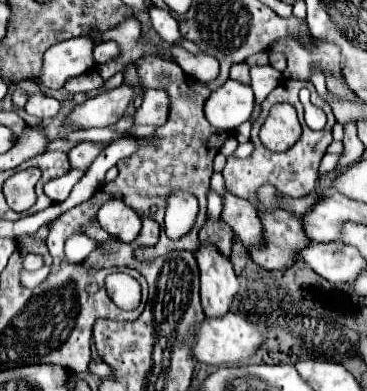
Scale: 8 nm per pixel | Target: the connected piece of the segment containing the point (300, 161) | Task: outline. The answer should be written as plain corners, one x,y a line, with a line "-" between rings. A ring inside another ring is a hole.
283,79
283,81
279,83
279,87
273,89
273,91
267,95
267,99
263,101
261,107
263,107
263,109
261,109
257,120
252,124
250,132
250,141
255,143
255,153
253,153
249,159
237,159
237,157
233,157
233,155
227,157
227,165
225,165
225,169
223,169
225,185
229,187
231,193
235,193
237,197
243,197
243,199
247,199
247,201
255,201
257,191
259,191
259,187
263,187
263,185
273,185
281,197
305,197
305,195
309,195
309,193
315,189
315,183
317,183
317,177
319,177
317,169
319,169
321,157
325,155
325,151
327,151
327,147
329,147
329,143
331,143
331,127
333,127
333,123
335,123
335,117
333,117
331,107
317,95
317,91
315,91
315,87
313,87
311,81
295,81
295,79
-
301,87
309,87
309,89
311,89
311,103
317,105
317,107
321,107
321,109
327,113
327,125
325,125
325,129
313,131
313,129
309,129
309,127
305,125
305,121
303,121
303,105
301,105
301,101
299,101
299,89
301,89
-
275,103
291,103
291,105
297,109
297,113
299,113
299,123
301,123
301,127
303,127
301,139
299,139
293,147
289,147
287,151
283,151
283,153
273,153
273,151
269,151
269,149
261,143
261,139
259,138
260,128
269,114
271,105
275,105

